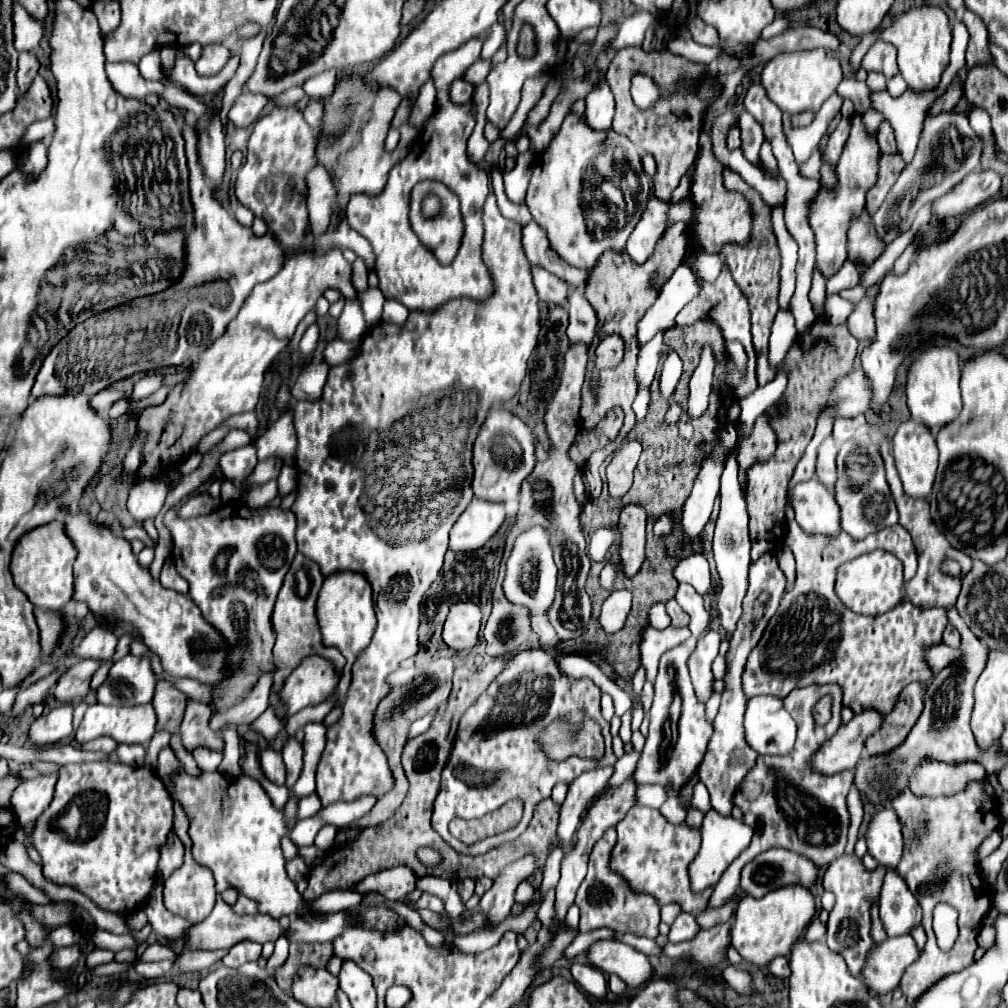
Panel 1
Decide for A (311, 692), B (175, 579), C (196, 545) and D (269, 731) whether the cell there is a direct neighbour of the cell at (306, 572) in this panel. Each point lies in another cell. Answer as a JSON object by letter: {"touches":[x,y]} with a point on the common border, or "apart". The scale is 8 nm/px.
{"A":{"touches":[295,667]},"B":"apart","C":{"touches":[275,602]},"D":{"touches":[277,712]}}

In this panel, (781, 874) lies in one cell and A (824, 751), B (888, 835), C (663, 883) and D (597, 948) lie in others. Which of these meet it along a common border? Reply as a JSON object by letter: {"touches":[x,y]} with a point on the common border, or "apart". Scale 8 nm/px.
{"A":"apart","B":"apart","C":"apart","D":"apart"}

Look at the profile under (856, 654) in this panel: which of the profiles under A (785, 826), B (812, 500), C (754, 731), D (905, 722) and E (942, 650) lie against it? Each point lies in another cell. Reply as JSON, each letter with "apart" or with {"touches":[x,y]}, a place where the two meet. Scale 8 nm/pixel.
{"A":{"touches":[820,684]},"B":{"touches":[802,529]},"C":{"touches":[767,694]},"D":{"touches":[901,692]},"E":{"touches":[926,657]}}

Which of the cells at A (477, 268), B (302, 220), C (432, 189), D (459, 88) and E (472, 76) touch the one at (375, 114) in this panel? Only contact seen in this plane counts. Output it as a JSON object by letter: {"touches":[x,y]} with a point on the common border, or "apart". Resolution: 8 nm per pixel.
{"A":{"touches":[372,194]},"B":{"touches":[316,148]},"C":"apart","D":"apart","E":"apart"}

